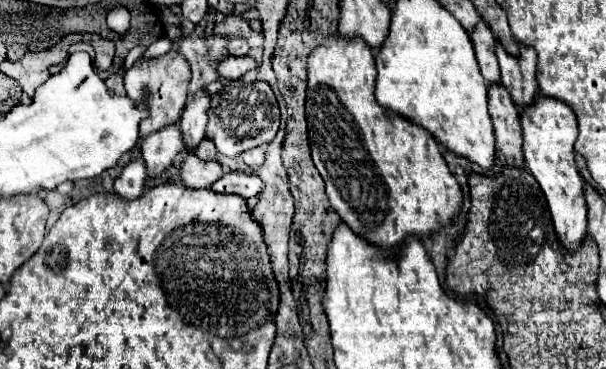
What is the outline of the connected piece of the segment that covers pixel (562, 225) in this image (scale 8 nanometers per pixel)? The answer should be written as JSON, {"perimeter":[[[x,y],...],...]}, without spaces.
{"perimeter":[[[538,96],[534,106],[522,110],[520,120],[524,130],[526,170],[536,178],[546,196],[558,240],[564,244],[564,248],[578,250],[588,234],[588,208],[584,200],[584,178],[578,174],[574,162],[574,142],[578,136],[576,116],[564,102]]]}

